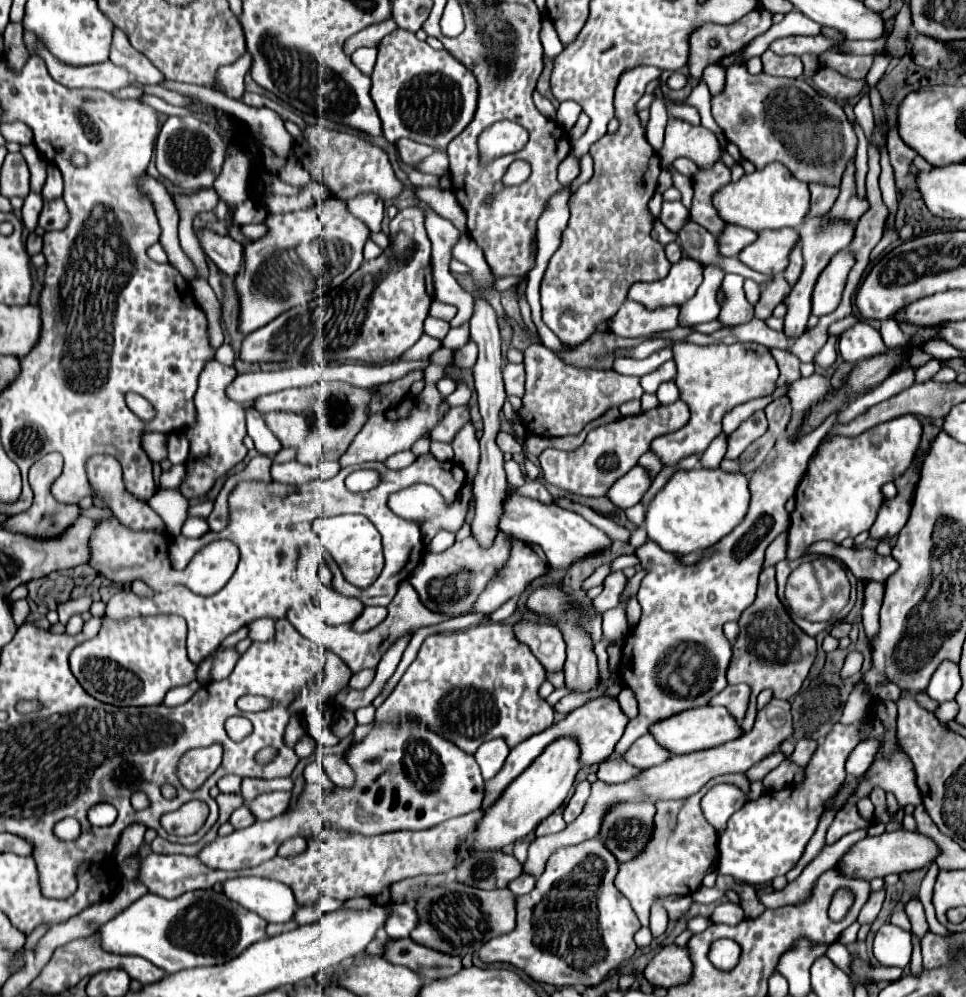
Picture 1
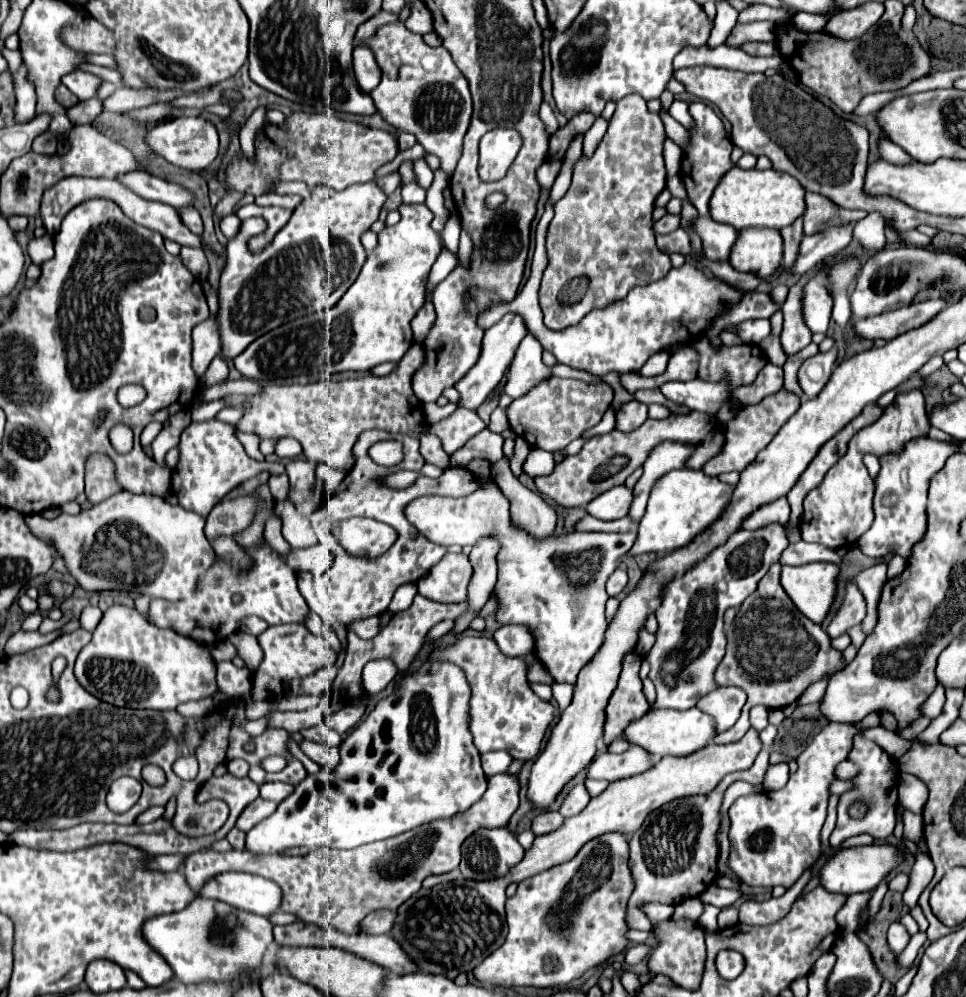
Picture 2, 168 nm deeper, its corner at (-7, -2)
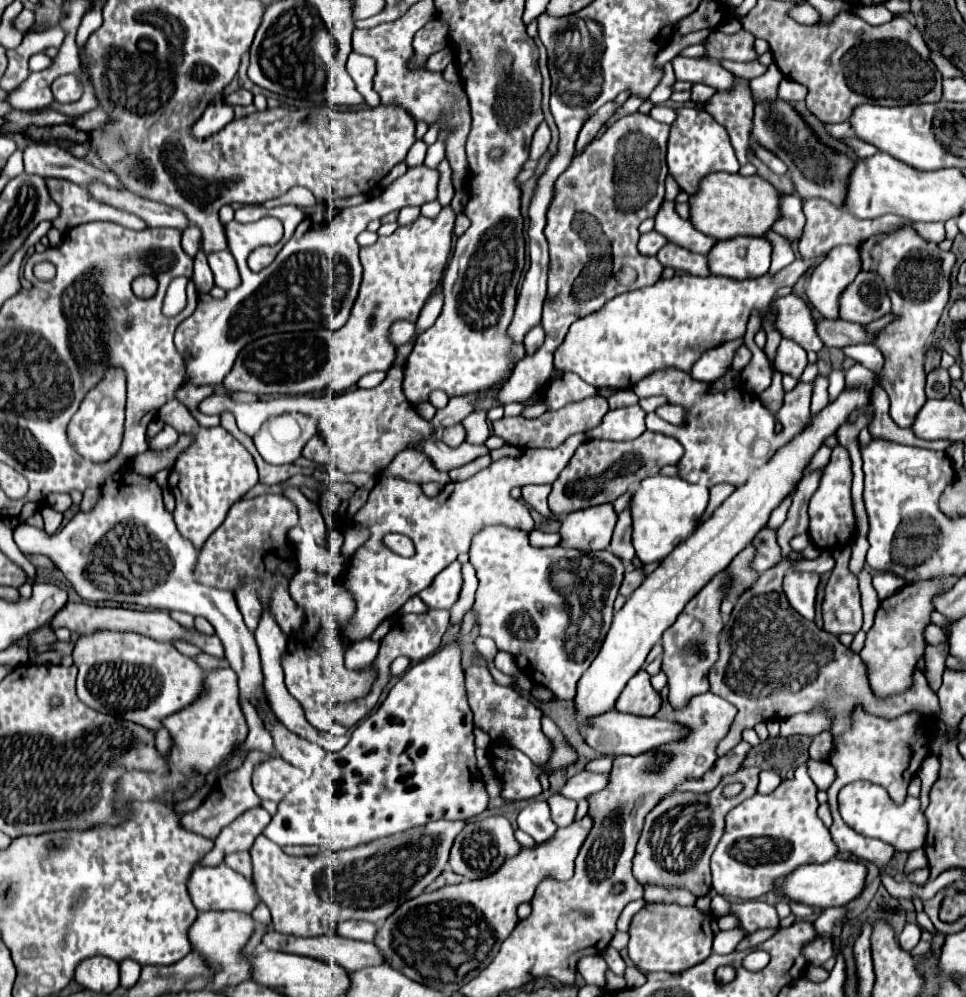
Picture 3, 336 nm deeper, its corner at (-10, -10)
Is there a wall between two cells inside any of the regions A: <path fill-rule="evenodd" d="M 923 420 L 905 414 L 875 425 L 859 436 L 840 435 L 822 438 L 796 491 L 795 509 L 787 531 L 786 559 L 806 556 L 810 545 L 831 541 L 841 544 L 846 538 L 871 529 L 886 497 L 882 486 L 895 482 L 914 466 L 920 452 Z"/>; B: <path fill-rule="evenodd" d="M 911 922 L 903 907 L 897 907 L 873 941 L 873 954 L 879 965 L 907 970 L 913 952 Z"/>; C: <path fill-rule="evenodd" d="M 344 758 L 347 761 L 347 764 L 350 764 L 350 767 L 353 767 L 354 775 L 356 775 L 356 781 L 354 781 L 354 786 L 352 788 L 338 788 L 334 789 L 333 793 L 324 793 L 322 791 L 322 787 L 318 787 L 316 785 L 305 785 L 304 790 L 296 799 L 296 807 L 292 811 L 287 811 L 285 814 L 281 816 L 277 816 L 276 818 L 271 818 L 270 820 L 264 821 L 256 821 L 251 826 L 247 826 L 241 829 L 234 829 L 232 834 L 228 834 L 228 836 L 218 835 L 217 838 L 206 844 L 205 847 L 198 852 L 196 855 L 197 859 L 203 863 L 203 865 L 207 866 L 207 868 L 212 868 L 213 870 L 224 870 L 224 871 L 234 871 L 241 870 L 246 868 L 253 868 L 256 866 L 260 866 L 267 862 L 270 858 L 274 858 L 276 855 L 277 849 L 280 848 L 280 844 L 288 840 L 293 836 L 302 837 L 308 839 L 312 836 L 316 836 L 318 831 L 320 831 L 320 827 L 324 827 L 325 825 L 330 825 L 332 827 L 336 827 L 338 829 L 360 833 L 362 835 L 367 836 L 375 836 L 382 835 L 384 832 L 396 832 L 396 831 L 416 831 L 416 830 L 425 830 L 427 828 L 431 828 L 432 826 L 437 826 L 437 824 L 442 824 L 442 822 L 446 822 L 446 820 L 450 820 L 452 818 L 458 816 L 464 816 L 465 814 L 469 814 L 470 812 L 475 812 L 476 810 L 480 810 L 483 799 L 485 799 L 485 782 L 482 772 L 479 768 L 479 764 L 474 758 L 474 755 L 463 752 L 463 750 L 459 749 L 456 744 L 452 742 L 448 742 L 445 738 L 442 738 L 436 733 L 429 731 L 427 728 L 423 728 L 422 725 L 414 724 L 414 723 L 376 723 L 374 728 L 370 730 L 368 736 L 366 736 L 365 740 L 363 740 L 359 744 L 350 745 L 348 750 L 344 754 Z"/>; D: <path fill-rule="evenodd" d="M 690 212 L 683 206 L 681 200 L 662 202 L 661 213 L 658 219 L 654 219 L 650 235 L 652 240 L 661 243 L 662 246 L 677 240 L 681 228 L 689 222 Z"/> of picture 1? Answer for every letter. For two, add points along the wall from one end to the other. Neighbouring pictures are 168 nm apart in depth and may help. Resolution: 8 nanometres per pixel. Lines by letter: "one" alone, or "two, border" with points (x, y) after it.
A: one
B: two, border (889, 921), (899, 926), (909, 931)
C: one
D: two, border (657, 219), (667, 228), (677, 235)

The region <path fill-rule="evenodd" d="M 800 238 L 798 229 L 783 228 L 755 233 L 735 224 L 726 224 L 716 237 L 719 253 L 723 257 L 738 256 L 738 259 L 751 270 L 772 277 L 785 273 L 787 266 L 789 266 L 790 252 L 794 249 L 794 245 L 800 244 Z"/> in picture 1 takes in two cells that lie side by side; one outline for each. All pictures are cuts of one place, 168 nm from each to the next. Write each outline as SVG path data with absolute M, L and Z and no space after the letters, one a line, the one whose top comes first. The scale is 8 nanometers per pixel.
M726 224L725 228L716 237L719 253L723 257L737 257L745 247L753 244L757 240L758 233L735 224Z
M783 228L758 232L757 240L738 253L738 259L755 272L772 277L785 273L790 252L800 244L798 229Z

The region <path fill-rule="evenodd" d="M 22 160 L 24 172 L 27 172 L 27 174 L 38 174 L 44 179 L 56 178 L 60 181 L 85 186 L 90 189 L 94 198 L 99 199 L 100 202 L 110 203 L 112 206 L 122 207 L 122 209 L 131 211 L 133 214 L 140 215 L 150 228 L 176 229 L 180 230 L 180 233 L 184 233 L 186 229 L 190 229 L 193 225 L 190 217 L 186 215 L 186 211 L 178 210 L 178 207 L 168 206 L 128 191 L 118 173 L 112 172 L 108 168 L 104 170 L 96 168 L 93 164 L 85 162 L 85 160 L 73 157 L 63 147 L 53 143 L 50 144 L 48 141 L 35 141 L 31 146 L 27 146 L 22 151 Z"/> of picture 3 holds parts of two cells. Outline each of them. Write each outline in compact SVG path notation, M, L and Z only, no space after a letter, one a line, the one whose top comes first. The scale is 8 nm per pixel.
M35 141L31 146L27 146L25 150L22 151L22 160L24 163L24 172L27 174L38 174L44 179L56 178L60 181L73 182L79 186L88 186L92 184L100 184L108 186L108 189L126 192L128 188L120 179L118 173L112 172L111 169L101 170L85 162L85 160L80 160L79 158L73 157L68 150L63 147L59 147L48 141Z
M92 184L86 187L100 202L110 203L112 206L122 207L133 214L140 215L150 228L176 229L184 233L193 225L186 211L178 210L178 207L168 206L130 191L110 190L105 185Z

